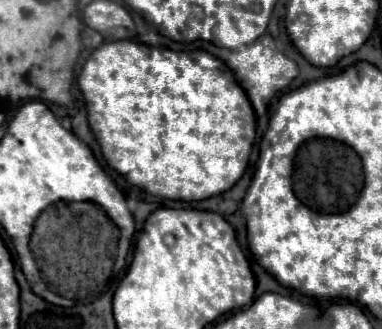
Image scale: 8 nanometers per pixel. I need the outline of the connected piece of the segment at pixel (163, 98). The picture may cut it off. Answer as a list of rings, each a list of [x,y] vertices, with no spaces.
[[[135,41],[104,42],[83,65],[79,87],[89,107],[89,125],[107,163],[131,185],[181,201],[201,201],[229,191],[243,175],[255,140],[255,113],[233,73],[210,53],[173,51]]]

